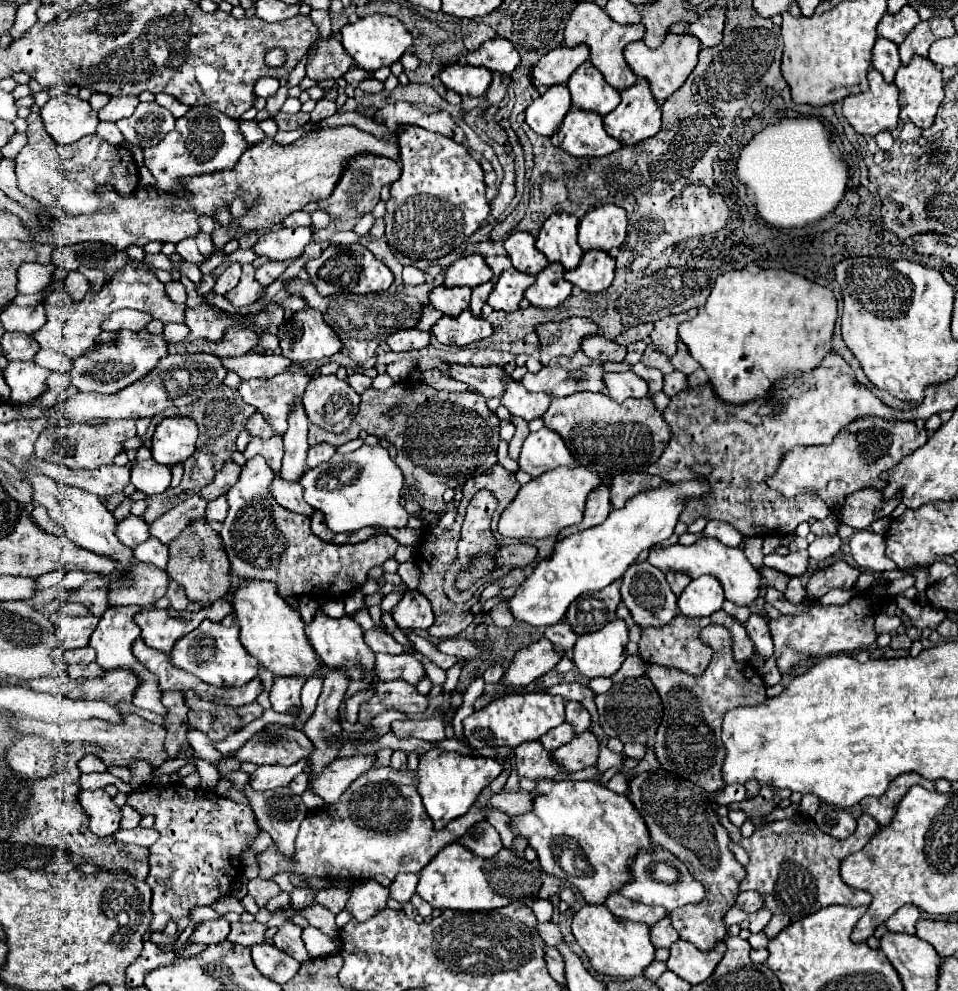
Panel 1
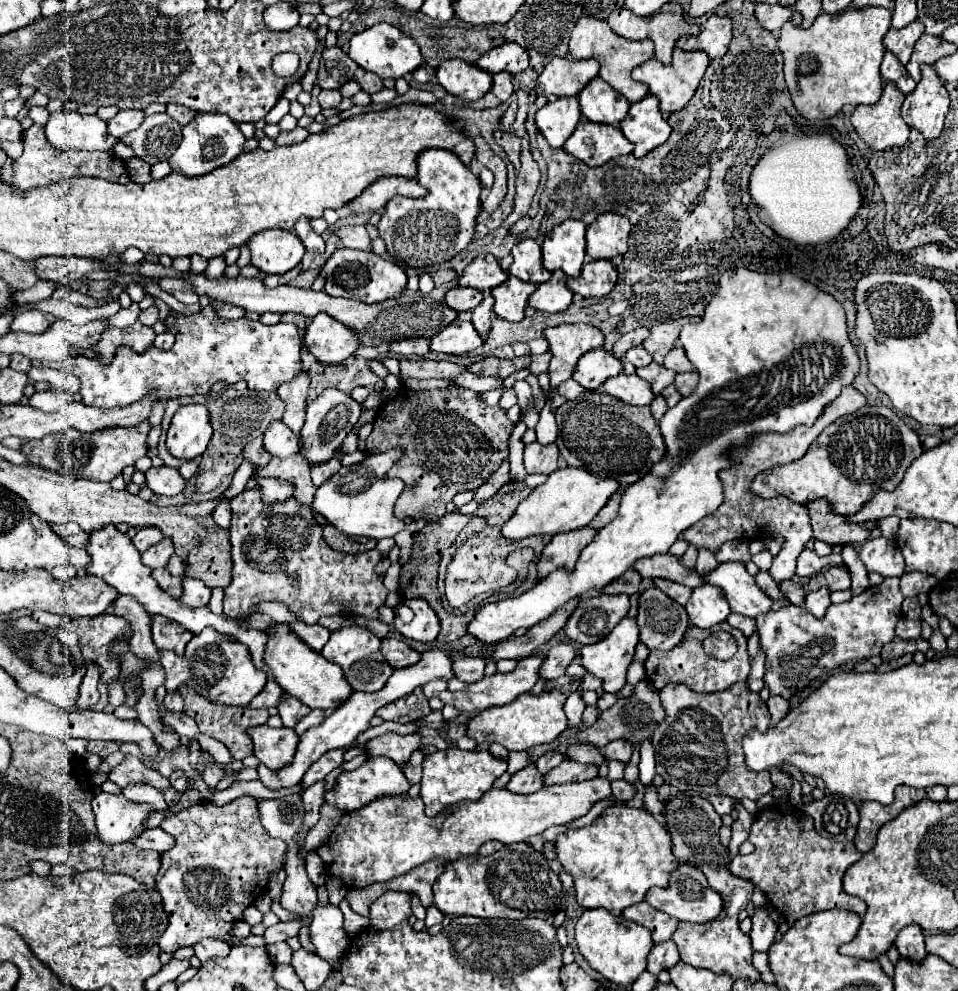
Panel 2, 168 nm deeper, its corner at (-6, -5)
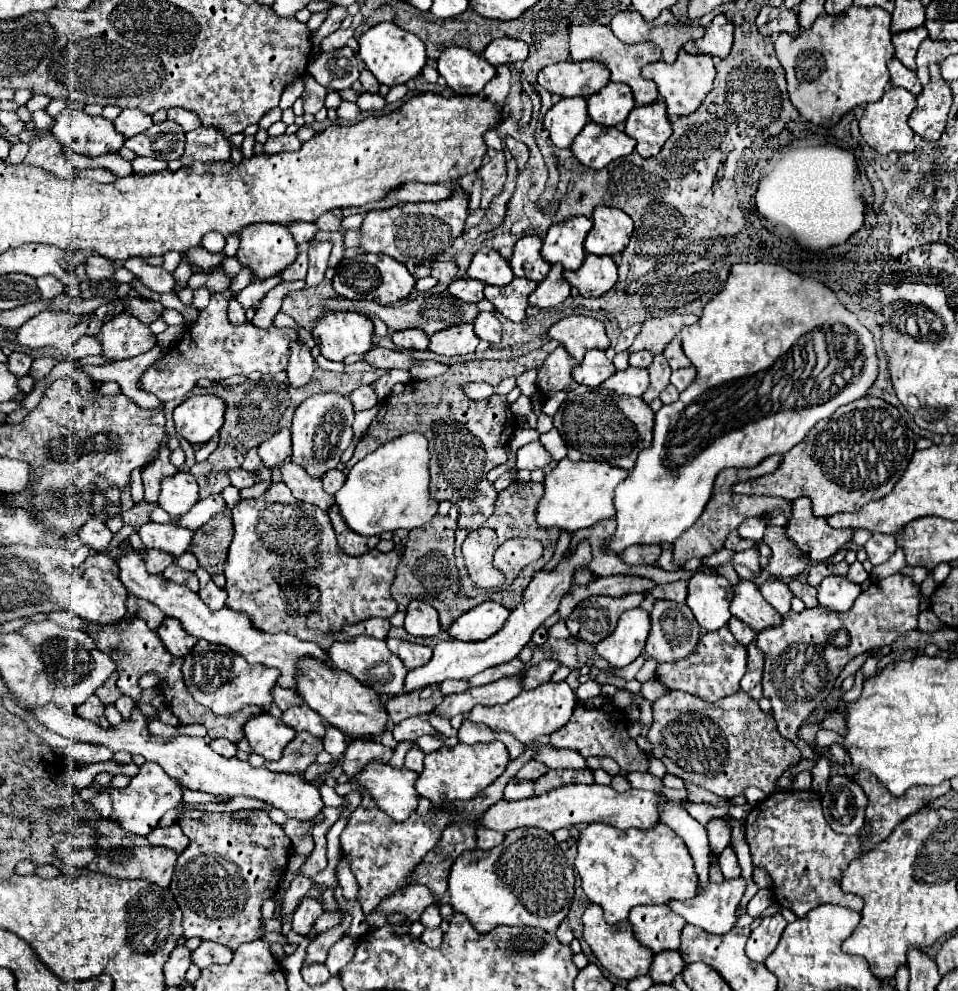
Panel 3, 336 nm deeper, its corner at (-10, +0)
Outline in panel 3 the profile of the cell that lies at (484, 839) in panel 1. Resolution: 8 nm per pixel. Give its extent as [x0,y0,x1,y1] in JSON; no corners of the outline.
[476,829,504,851]

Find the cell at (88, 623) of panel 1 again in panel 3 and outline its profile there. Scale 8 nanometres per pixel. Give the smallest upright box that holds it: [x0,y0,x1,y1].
[86,617,262,745]

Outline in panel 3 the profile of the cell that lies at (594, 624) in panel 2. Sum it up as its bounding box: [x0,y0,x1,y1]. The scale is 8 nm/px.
[568,593,644,643]

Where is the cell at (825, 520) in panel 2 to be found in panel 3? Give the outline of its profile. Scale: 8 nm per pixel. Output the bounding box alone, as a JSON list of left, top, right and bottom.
[786,497,854,563]

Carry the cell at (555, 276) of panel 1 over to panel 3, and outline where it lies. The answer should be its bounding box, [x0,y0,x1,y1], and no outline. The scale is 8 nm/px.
[530,263,570,309]

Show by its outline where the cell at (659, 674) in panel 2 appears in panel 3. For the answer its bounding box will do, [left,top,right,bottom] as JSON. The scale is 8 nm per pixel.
[656,627,748,703]

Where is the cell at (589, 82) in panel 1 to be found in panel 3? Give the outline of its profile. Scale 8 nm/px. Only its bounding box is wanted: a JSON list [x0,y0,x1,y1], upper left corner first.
[586,81,634,127]

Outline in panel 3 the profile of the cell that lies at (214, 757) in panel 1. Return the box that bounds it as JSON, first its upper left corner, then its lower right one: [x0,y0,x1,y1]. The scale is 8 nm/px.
[292,897,322,935]

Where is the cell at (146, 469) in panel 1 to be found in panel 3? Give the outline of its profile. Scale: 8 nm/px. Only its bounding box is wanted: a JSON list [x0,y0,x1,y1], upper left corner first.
[158,471,198,517]

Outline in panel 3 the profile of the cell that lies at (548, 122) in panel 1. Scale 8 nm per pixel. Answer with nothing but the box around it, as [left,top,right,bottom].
[544,97,588,147]

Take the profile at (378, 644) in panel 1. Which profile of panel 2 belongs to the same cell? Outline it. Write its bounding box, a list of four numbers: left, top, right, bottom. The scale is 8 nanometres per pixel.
[382,638,420,668]

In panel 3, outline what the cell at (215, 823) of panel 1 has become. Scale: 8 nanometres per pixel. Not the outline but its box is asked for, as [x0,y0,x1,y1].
[170,809,292,951]

